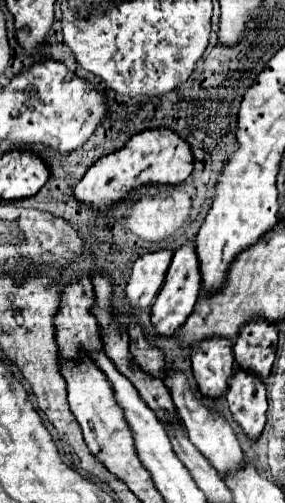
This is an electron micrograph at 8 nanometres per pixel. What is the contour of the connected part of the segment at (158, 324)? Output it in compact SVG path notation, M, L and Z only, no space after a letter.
M190 241L174 253L170 269L166 273L166 281L164 281L164 285L162 285L160 293L156 295L156 301L152 305L150 319L152 319L152 325L158 331L158 335L172 337L176 333L176 329L192 313L198 295L200 295L200 269L198 269L198 257L194 251L194 241Z

